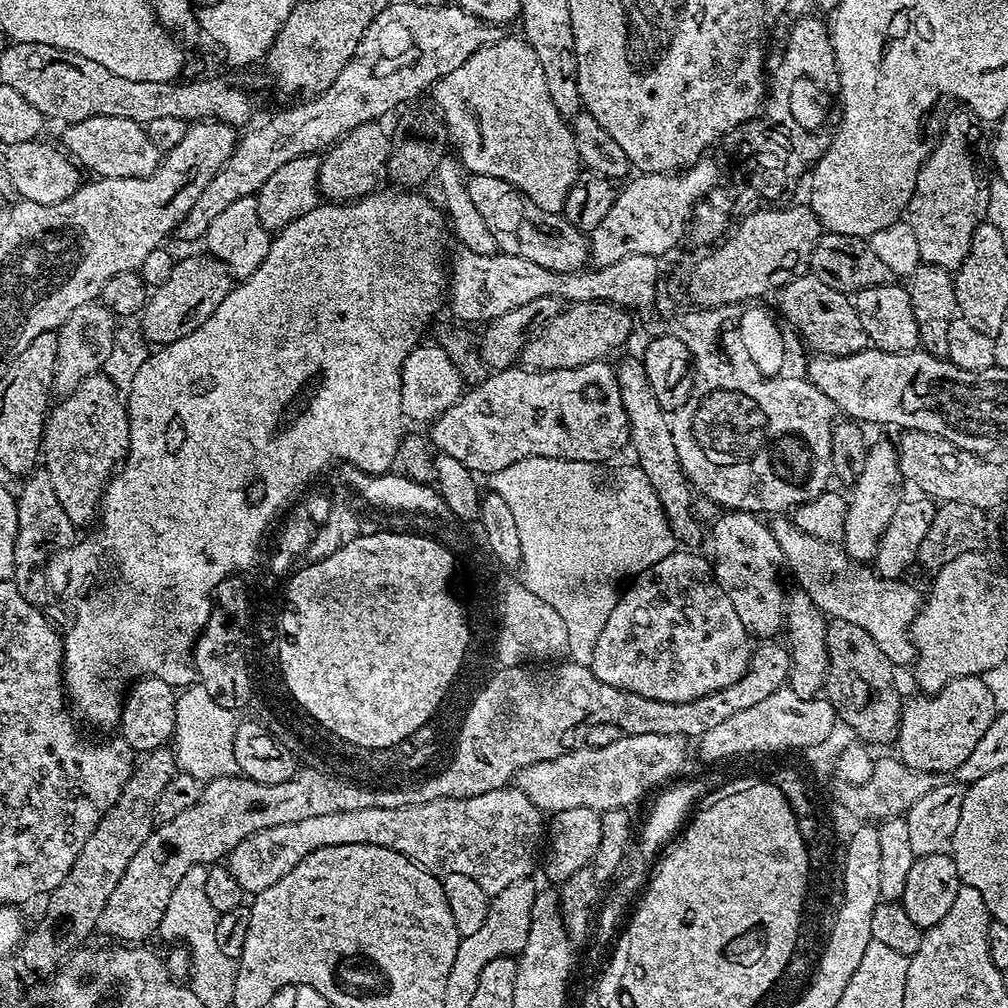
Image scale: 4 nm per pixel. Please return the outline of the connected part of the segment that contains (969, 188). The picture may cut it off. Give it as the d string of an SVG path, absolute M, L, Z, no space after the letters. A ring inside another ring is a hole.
M956 111L960 112L952 112L944 120L940 145L927 153L906 209L906 222L914 230L921 261L949 270L960 267L970 250L974 230L988 215L989 181L980 173L982 122L970 111Z

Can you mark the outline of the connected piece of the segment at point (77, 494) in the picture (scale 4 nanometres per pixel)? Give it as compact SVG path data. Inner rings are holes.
M104 374L86 378L61 400L64 401L57 408L55 405L44 421L42 472L50 478L54 498L58 498L73 526L91 525L98 516L104 485L128 455L126 404Z

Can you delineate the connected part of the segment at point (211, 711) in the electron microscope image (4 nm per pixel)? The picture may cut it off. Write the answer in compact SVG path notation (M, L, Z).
M192 684L183 689L177 695L175 705L176 728L173 732L172 753L177 769L200 780L199 782L237 775L239 768L233 754L237 721L232 718L230 710L216 704L200 684Z

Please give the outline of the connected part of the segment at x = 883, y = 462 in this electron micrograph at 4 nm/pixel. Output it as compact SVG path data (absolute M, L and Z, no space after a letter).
M873 443L871 445L871 447L869 447L869 449L868 449L868 457L866 458L866 462L864 463L863 470L860 472L860 479L856 481L856 483L853 485L853 488L851 489L851 492L853 491L852 492L852 500L851 500L851 496L850 496L850 503L847 505L847 508L845 509L844 526L843 526L844 538L842 541L842 547L851 561L854 561L854 562L855 562L855 560L858 562L864 562L866 560L871 561L875 557L877 542L878 542L881 534L884 532L885 526L887 526L889 524L890 518L892 518L894 516L894 510L896 509L896 505L898 503L898 498L897 497L895 498L896 487L898 487L899 484L902 484L902 477L900 474L900 467L898 467L898 465L896 465L896 449L895 449L895 447L893 447L893 445L891 443L876 444L876 445Z

